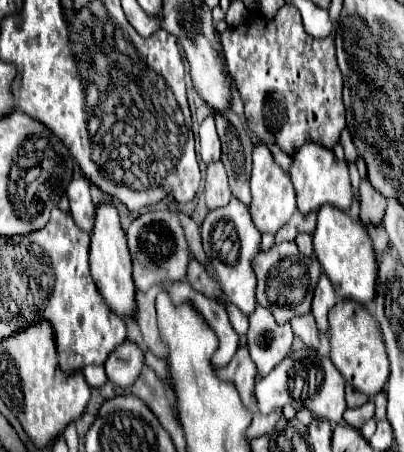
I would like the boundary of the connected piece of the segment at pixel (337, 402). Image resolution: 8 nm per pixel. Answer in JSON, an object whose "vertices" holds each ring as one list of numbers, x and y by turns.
{"vertices":[[320,357,320,367,324,367,324,383,320,383,316,395,304,405,314,417,328,419,330,423,340,423,346,409,344,401,344,377,334,367,330,357]]}

